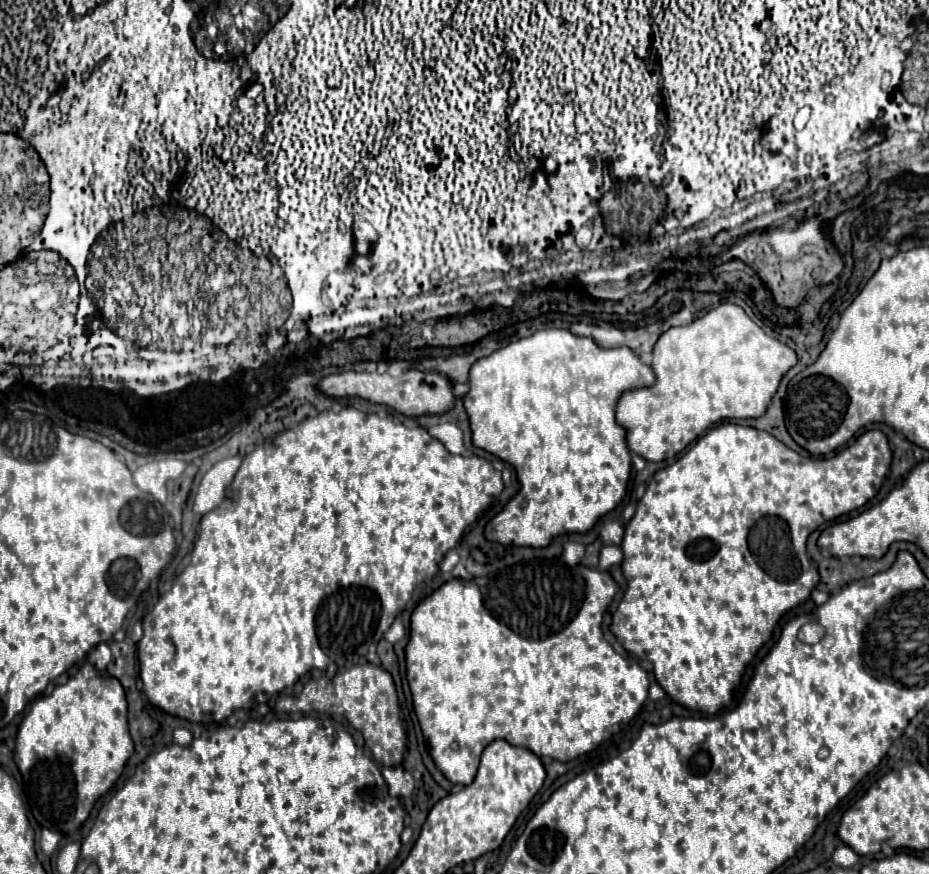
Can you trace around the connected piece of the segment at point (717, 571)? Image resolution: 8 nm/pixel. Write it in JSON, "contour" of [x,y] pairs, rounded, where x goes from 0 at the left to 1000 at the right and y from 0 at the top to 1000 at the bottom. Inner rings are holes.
{"contour":[[[778,484],[770,491],[765,491],[735,523],[731,523],[724,532],[707,539],[701,546],[696,562],[686,578],[684,592],[677,596],[677,601],[673,605],[673,614],[668,619],[673,642],[671,642],[668,651],[671,651],[671,658],[675,662],[675,676],[673,676],[673,683],[666,688],[664,699],[660,701],[660,713],[658,713],[660,727],[671,736],[671,740],[677,747],[686,749],[688,754],[696,754],[703,759],[707,781],[731,807],[737,807],[742,811],[748,811],[748,814],[755,814],[761,818],[770,818],[776,811],[785,809],[789,804],[791,791],[800,777],[804,761],[811,756],[815,745],[826,733],[830,733],[832,722],[839,715],[841,706],[845,701],[849,701],[851,697],[860,695],[862,690],[867,690],[873,683],[873,676],[877,674],[877,669],[882,667],[882,653],[869,635],[871,610],[875,610],[882,601],[899,596],[901,592],[912,589],[916,585],[922,585],[933,573],[938,573],[946,564],[946,559],[948,559],[948,555],[957,541],[959,525],[961,525],[961,518],[959,518],[957,505],[946,491],[931,493],[912,514],[899,518],[897,523],[888,523],[888,525],[862,523],[860,518],[856,518],[854,514],[849,514],[847,509],[836,505],[832,498],[817,493],[817,491],[811,491],[811,489]]]}

